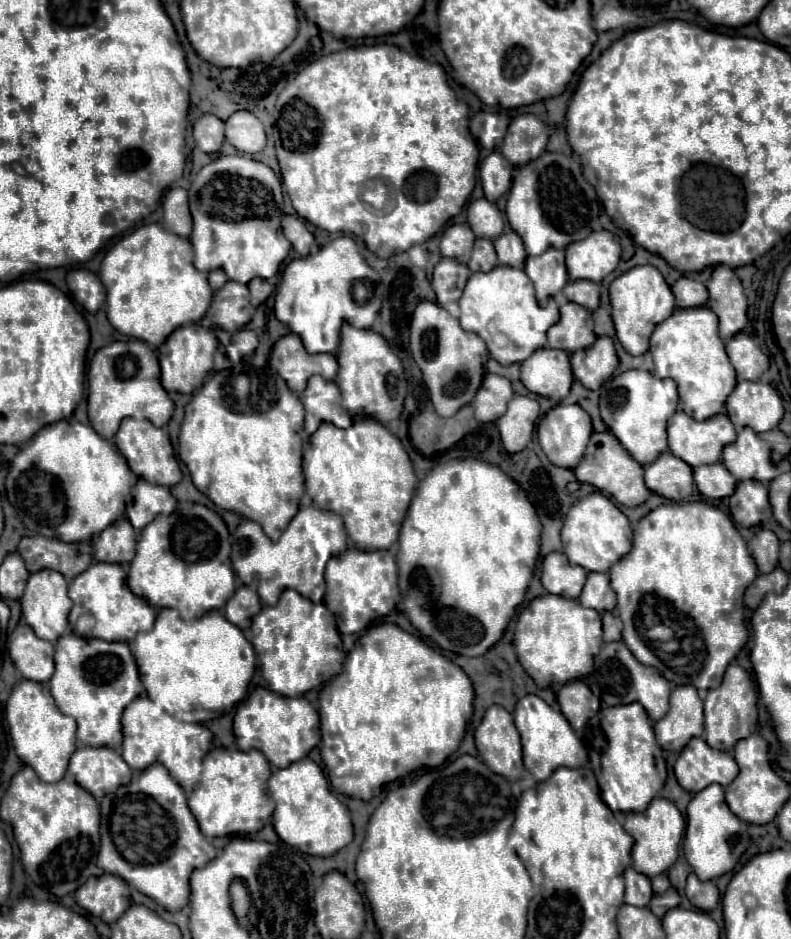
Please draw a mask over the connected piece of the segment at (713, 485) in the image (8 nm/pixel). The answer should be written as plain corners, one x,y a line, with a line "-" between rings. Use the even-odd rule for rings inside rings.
721,462
697,466
693,470
693,478
699,492
707,498
727,498
737,486
737,480
729,474
729,470
725,470

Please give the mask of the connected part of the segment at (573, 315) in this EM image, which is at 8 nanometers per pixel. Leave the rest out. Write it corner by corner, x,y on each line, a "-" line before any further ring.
565,302
561,306
561,320
549,328
547,346
571,354
591,348
595,338
591,312
573,302

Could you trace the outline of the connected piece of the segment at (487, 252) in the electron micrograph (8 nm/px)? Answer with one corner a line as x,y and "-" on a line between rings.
479,238
475,242
475,248
473,248
473,254
471,254
471,260
469,260
469,270
471,272
489,272
497,266
497,254
495,254
495,248
493,248
493,242
487,240
487,238

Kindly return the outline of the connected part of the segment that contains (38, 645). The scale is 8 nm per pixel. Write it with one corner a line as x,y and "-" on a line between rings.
19,624
9,642
9,654
15,668
27,680
47,682
53,674
53,650
55,646
33,634
27,624

